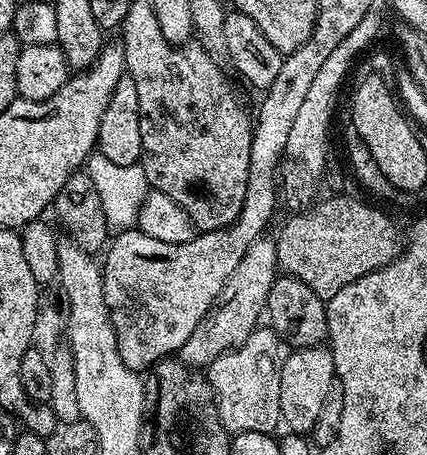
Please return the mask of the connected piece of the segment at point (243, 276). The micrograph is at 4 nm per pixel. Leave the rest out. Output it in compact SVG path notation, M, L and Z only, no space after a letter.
M263 235L252 242L248 251L244 251L244 259L236 271L224 283L224 291L215 301L214 306L196 323L196 331L188 335L188 343L178 350L177 360L188 367L209 367L220 355L235 349L248 335L259 328L266 307L266 296L272 287L278 269L278 246L269 236Z

